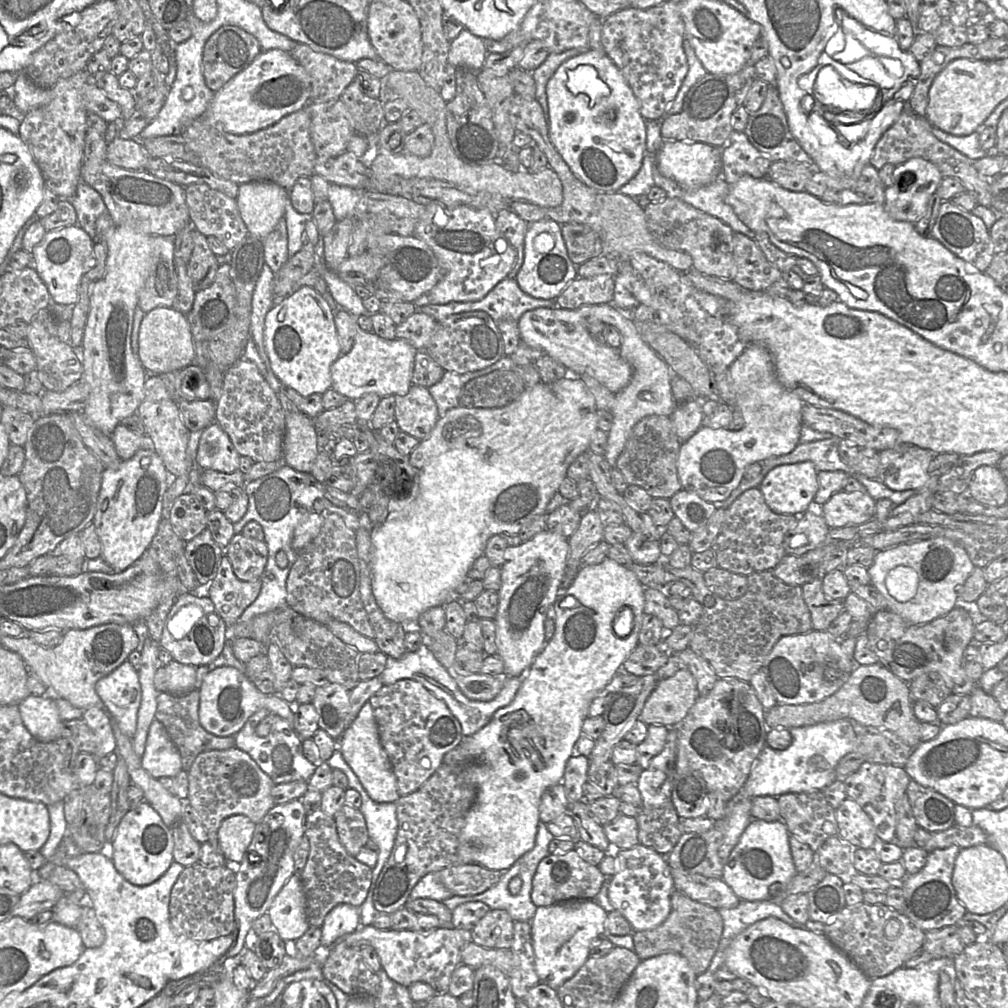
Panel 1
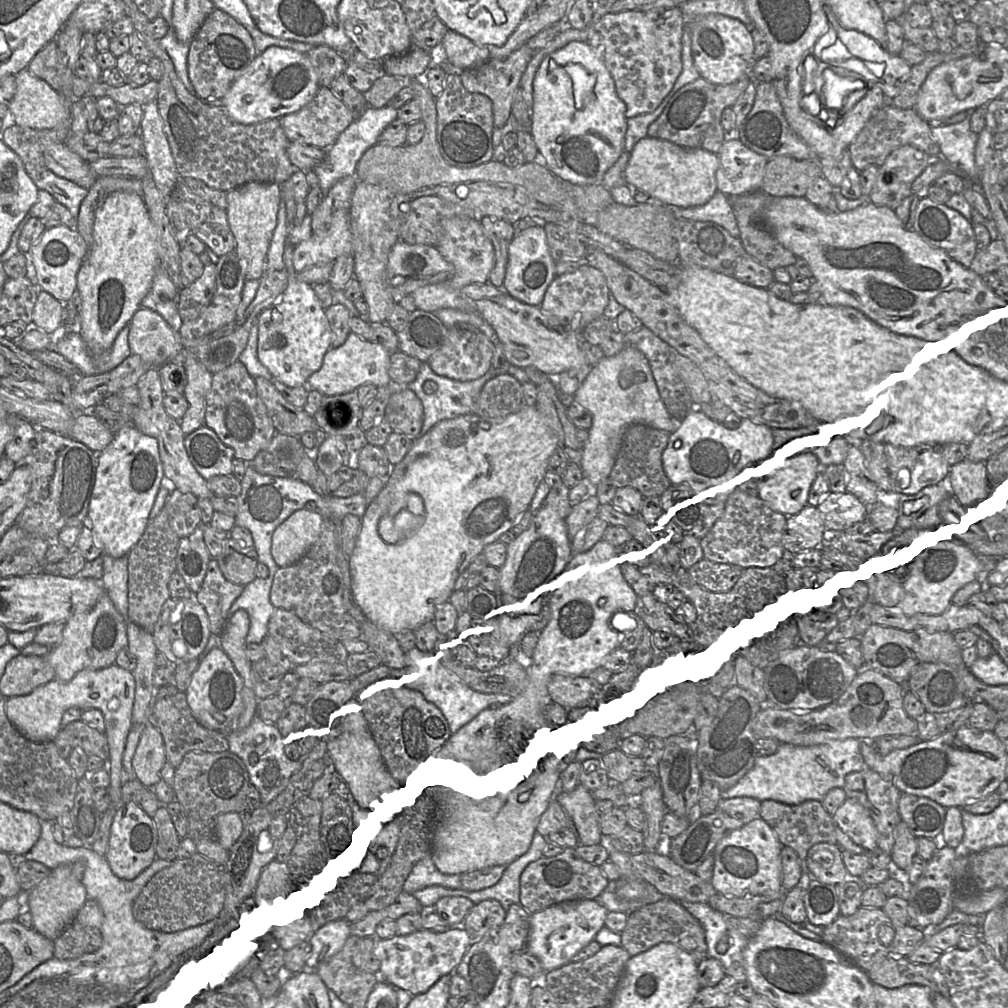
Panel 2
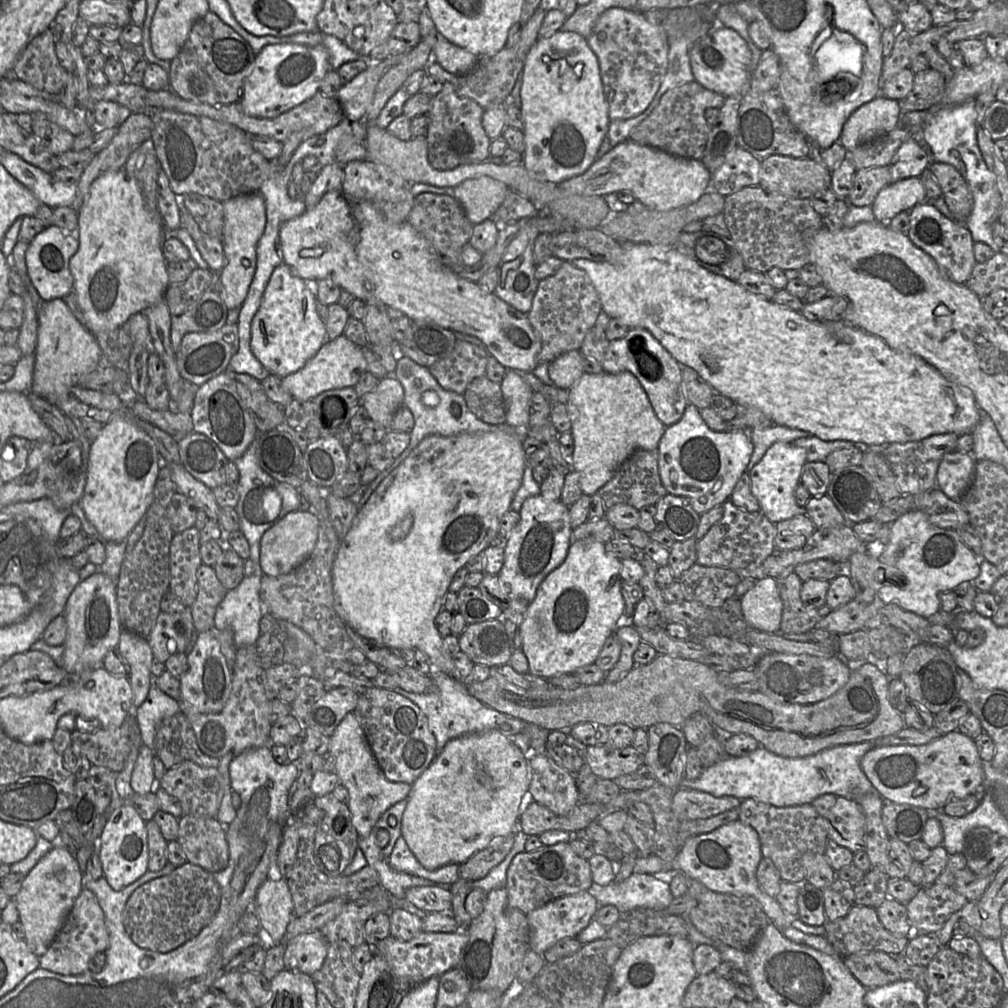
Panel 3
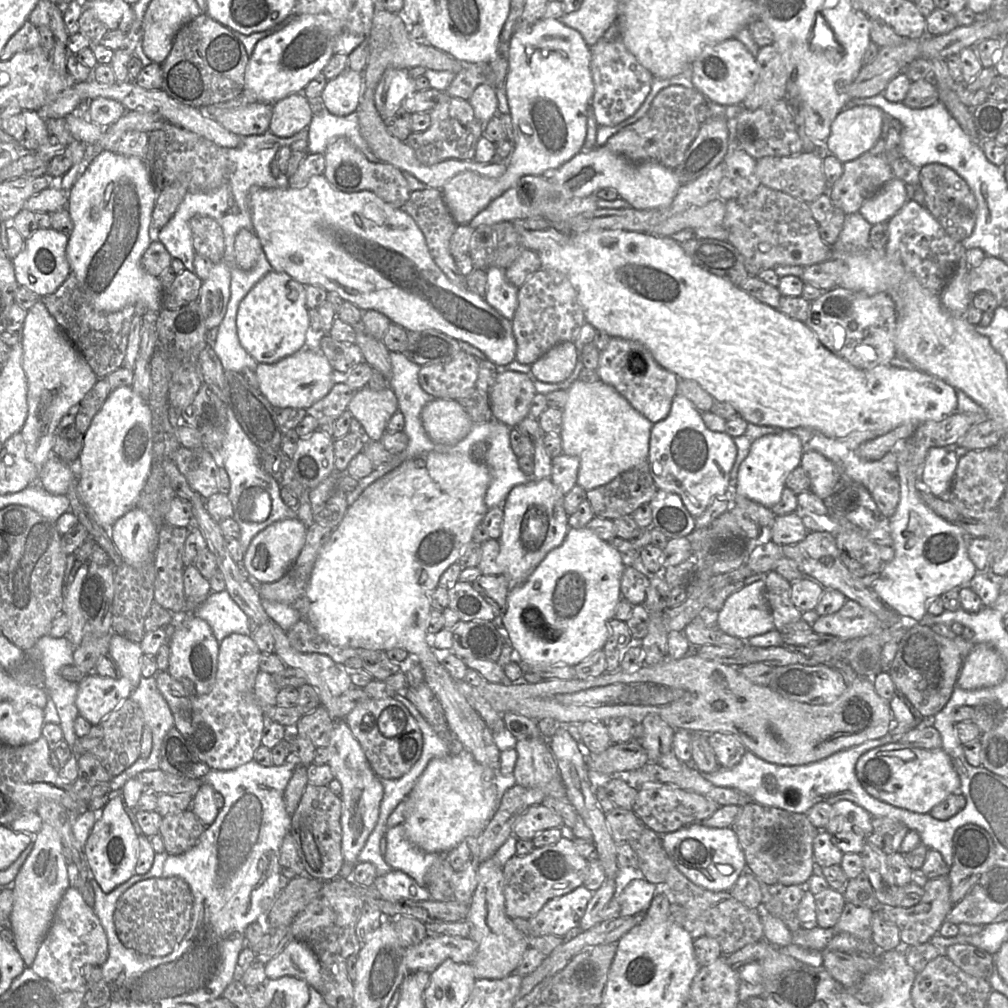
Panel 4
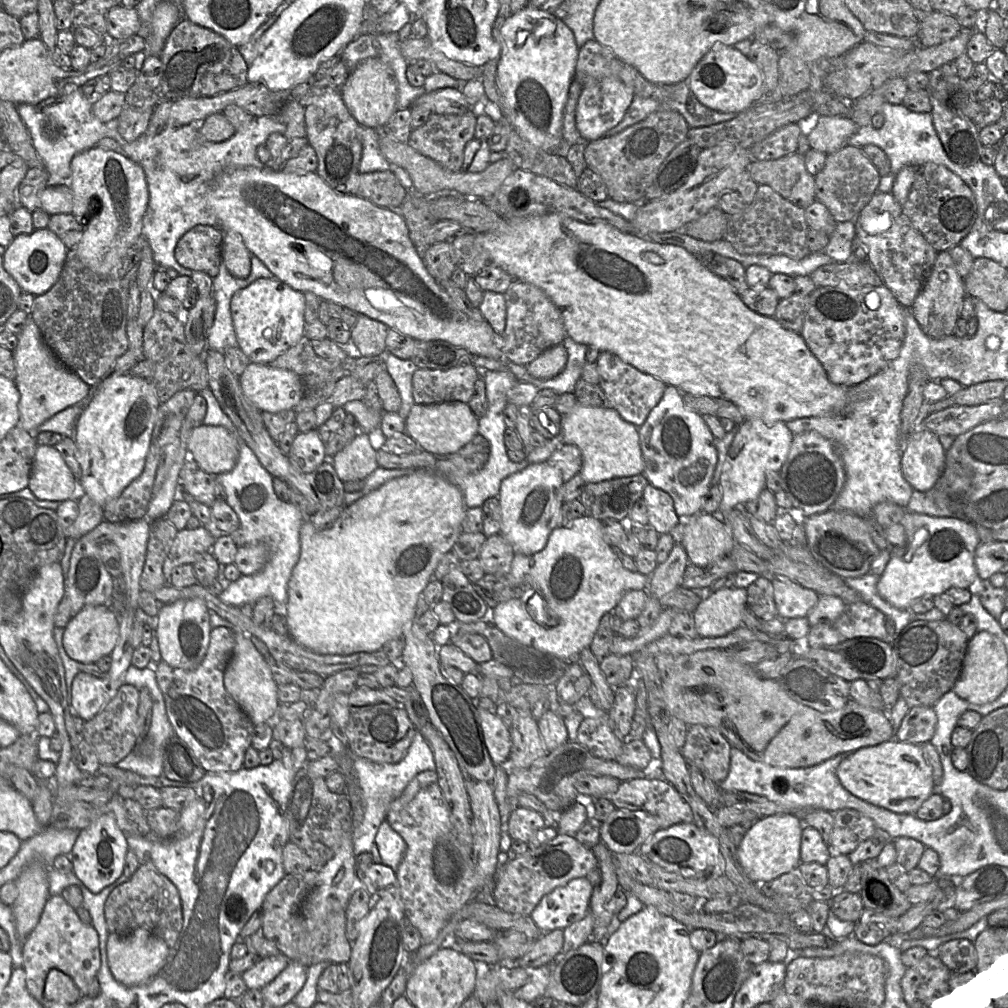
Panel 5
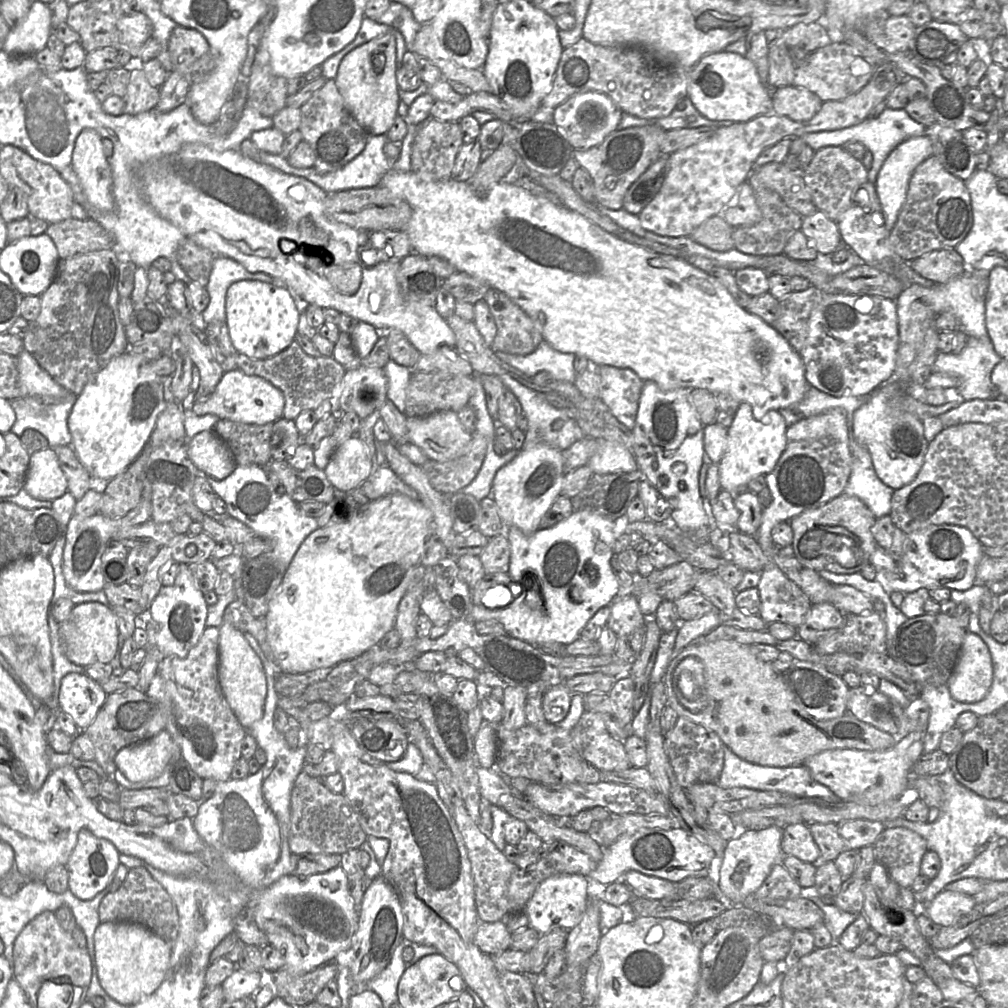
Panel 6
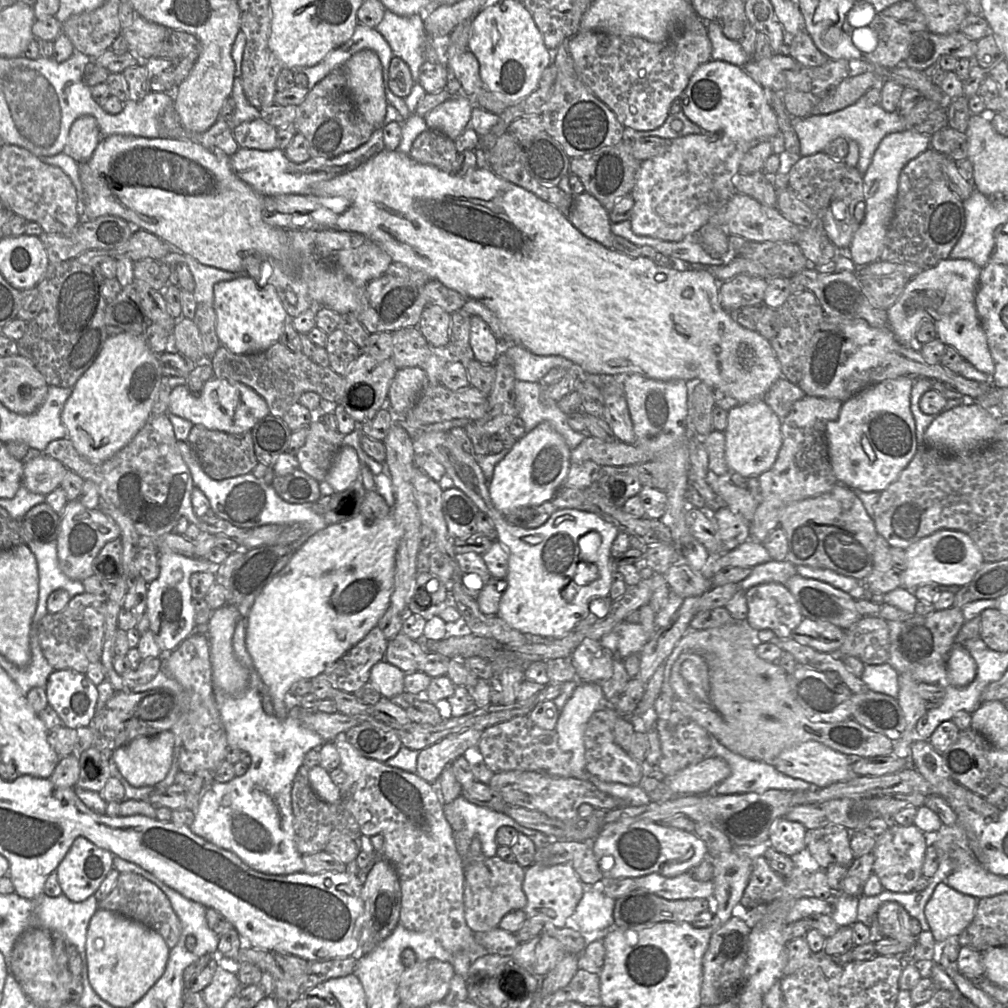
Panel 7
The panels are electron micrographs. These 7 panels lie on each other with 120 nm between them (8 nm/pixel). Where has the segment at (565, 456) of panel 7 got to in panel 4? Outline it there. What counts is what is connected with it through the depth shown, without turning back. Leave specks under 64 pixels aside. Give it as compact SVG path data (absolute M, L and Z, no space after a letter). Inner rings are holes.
M551 479L530 481L520 484L511 489L503 505L503 524L501 536L498 539L501 550L501 564L503 575L511 586L524 583L545 556L564 541L568 530L568 515L564 509L564 495Z

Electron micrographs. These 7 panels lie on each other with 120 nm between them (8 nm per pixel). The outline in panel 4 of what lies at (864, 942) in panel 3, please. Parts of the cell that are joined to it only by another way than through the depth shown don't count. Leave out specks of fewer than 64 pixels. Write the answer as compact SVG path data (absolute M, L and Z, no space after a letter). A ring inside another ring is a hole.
M846 902L835 927L839 932L849 933L857 938L872 940L872 919L875 909Z

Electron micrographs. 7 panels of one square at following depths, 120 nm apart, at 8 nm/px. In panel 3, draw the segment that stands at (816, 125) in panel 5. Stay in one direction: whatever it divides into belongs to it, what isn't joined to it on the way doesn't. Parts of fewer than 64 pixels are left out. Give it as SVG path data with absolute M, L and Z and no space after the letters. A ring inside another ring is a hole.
M880 95L855 110L845 122L838 142L851 152L898 126L900 102Z

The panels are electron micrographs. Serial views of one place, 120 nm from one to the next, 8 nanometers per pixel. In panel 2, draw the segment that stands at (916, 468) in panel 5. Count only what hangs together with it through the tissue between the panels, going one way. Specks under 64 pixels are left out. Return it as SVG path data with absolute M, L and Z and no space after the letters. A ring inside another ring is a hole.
M968 459L950 467L946 482L952 495L961 502L978 506L990 494L987 466Z

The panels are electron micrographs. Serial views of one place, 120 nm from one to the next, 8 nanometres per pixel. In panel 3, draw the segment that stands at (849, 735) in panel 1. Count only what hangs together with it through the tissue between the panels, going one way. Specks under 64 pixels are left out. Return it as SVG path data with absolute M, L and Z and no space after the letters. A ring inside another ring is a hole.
M865 741L830 747L806 757L787 758L759 747L747 755L727 757L706 767L699 778L685 778L681 786L717 797L734 796L741 801L754 798L776 807L812 804L824 794L855 800L858 795L866 793L880 795L861 768L862 757L873 748L873 741Z

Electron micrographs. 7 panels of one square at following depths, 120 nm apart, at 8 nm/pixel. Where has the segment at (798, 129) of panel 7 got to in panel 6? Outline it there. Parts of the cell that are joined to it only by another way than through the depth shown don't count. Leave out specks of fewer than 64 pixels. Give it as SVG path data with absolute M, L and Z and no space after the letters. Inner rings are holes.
M885 108L878 117L867 118L857 125L839 130L809 133L802 138L815 152L824 147L842 147L847 142L862 143L872 154L872 166L868 170L868 180L875 184L879 170L891 151L903 141L912 137L924 136L925 133L926 127L913 120L905 109Z

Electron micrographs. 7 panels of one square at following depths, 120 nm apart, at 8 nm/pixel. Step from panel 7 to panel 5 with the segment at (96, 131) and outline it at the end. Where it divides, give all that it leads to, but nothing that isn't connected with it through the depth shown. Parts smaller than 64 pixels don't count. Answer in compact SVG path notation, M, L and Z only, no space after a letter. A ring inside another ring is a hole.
M95 146L73 157L68 185L73 192L74 200L71 214L84 222L81 239L73 249L80 261L100 277L115 276L119 264L141 236L143 217L149 202L144 170L121 153Z

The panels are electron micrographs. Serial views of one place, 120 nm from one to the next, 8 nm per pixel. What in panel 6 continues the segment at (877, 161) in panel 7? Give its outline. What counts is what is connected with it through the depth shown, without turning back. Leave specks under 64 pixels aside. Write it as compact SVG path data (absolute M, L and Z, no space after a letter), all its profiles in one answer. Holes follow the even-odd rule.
M926 134L912 137L894 148L881 166L874 185L882 207L884 225L890 232L905 202L909 181L914 170L932 154L933 145Z

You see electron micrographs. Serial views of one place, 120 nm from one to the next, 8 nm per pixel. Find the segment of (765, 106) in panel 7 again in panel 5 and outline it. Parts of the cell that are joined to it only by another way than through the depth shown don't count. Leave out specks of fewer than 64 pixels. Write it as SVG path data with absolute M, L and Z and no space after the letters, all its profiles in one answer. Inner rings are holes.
M717 45L706 53L686 81L701 104L724 113L740 114L747 110L759 99L762 88L759 67L734 46L727 45Z

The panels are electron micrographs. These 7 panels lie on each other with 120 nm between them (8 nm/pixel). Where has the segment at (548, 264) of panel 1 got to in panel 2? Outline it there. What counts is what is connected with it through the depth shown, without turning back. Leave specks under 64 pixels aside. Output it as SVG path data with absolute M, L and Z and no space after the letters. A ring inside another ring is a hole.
M543 225L517 232L508 247L508 260L502 288L513 298L529 305L540 306L550 283L557 276Z

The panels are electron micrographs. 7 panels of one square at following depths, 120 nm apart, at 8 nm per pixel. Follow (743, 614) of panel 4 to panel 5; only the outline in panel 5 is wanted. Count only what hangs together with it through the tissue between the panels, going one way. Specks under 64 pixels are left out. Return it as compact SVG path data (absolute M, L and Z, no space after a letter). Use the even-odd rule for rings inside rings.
M746 588L709 591L691 613L700 637L725 636L743 625Z

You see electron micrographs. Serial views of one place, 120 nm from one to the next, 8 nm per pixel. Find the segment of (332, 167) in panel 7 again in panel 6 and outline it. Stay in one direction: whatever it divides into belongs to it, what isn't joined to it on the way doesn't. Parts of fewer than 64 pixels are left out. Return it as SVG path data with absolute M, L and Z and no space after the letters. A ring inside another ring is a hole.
M386 134L370 135L365 148L358 156L344 167L328 173L319 173L315 167L295 168L289 164L288 158L284 158L280 154L270 154L265 151L260 151L256 161L270 165L286 174L306 178L327 193L333 193L344 189L369 188L378 185L383 176L393 168L392 161L386 156L383 149L387 141Z

